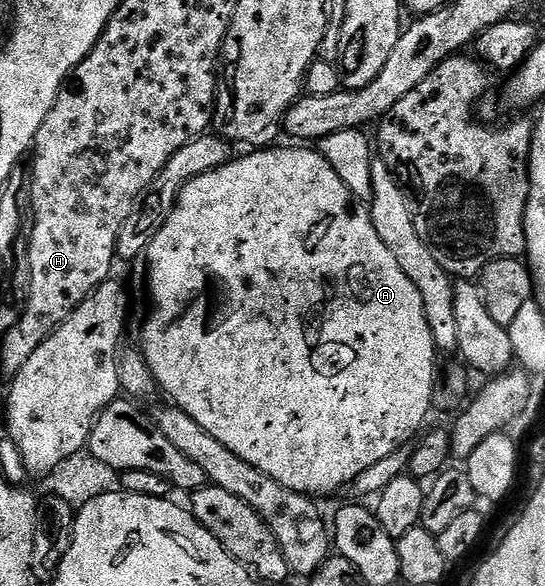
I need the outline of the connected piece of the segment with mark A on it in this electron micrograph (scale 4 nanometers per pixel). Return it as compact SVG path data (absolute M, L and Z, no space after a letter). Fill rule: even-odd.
M269 146L263 150L252 150L247 153L249 156L237 155L227 164L218 166L214 170L194 178L184 187L182 194L176 199L176 208L168 215L166 222L150 242L146 253L146 261L148 260L148 296L152 299L152 309L149 310L148 317L144 320L144 329L140 332L138 348L153 372L153 378L156 380L159 391L165 392L172 399L169 401L181 412L186 413L190 418L194 418L194 422L198 422L198 426L202 426L202 430L206 430L206 434L210 434L210 438L218 438L218 442L222 442L222 446L226 446L226 450L238 454L238 458L250 462L250 466L262 470L262 474L274 478L274 482L278 482L295 492L300 492L304 496L321 498L320 496L334 495L339 488L346 487L347 489L352 486L364 470L369 470L376 462L381 462L382 458L394 453L404 443L411 441L416 436L414 434L423 426L428 412L433 411L432 391L434 390L434 378L438 367L438 359L436 360L438 349L430 334L430 322L426 322L426 306L422 306L422 294L418 294L418 286L414 286L414 282L410 282L410 278L406 278L402 266L398 266L398 258L394 258L394 254L390 254L386 242L382 242L382 238L378 238L378 230L374 230L371 215L365 209L364 212L360 209L363 207L350 194L346 182L342 182L342 178L338 178L338 174L334 174L334 166L330 166L330 162L326 162L326 158L315 147L280 147Z

